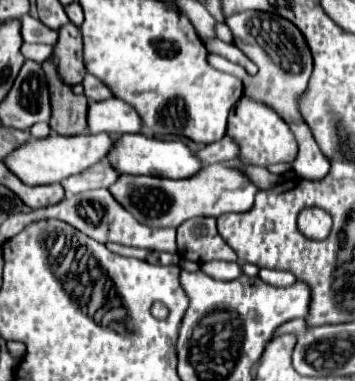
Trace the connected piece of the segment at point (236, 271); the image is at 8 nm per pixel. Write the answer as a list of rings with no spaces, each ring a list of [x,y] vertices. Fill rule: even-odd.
[[[210,261],[210,263],[202,263],[200,269],[220,281],[232,281],[236,277],[242,275],[242,269],[238,263],[228,263],[228,261]]]

